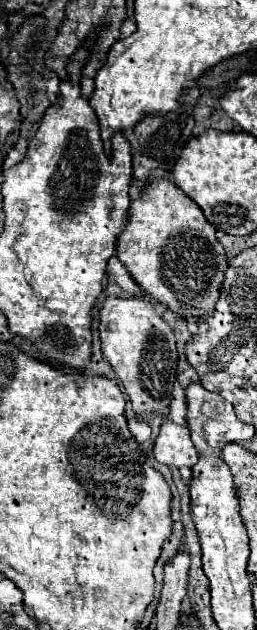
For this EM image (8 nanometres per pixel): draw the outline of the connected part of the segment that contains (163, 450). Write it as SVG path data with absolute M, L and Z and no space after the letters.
M165 421L153 443L153 455L157 461L169 467L193 467L197 463L197 449L191 441L187 427L173 421Z

